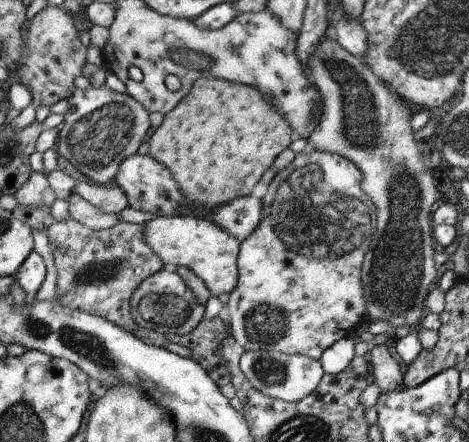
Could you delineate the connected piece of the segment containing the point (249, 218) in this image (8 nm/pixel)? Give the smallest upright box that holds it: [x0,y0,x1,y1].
[195,194,263,243]

